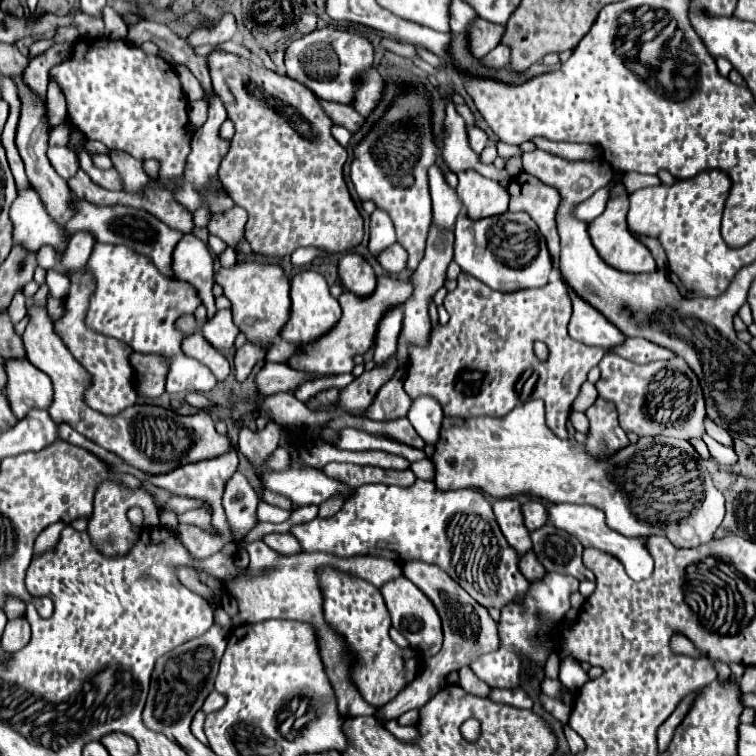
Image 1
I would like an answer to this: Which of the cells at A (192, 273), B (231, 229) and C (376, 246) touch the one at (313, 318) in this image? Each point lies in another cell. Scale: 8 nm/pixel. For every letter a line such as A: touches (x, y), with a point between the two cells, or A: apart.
A: apart
B: apart
C: apart

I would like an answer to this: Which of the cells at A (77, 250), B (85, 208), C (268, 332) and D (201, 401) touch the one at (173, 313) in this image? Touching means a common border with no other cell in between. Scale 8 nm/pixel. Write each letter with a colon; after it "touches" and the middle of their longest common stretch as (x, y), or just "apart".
A: touches (90, 253)
B: touches (138, 253)
C: apart
D: touches (194, 391)

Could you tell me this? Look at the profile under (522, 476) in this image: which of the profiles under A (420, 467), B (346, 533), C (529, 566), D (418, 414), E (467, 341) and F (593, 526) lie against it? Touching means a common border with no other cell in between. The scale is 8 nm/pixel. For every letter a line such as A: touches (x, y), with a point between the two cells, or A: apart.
A: touches (433, 468)
B: touches (456, 489)
C: apart
D: touches (439, 429)
E: touches (510, 411)
F: touches (605, 518)

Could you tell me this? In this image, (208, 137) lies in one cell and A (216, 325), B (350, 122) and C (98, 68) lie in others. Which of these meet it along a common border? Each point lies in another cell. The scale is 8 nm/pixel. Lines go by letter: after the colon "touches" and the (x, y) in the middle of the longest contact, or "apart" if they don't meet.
A: apart
B: apart
C: touches (185, 167)

